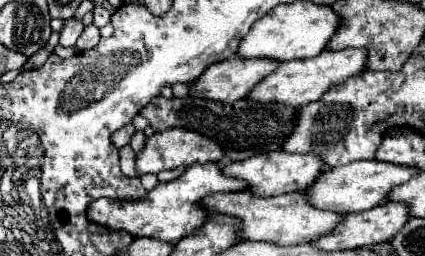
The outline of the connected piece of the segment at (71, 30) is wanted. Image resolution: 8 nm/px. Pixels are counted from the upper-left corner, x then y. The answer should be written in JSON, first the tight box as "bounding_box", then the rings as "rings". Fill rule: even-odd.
{"bounding_box":[60,18,84,46],"rings":[[[70,18],[70,20],[64,24],[62,32],[60,32],[60,46],[72,46],[72,44],[76,44],[78,36],[82,34],[82,30],[84,30],[82,22],[76,22],[76,20]]]}

